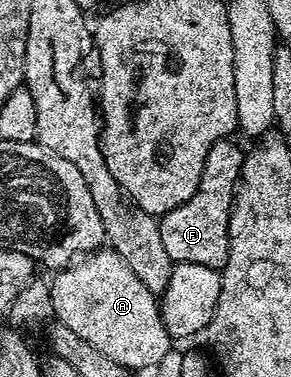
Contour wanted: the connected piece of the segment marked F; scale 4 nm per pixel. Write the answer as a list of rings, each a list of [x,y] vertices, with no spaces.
[[[229,137],[210,145],[206,165],[202,165],[202,181],[198,181],[194,197],[178,205],[178,209],[170,209],[170,213],[159,216],[162,245],[166,253],[170,253],[173,264],[193,263],[220,269],[228,260],[228,222],[246,154],[245,148],[240,148],[234,140]]]

